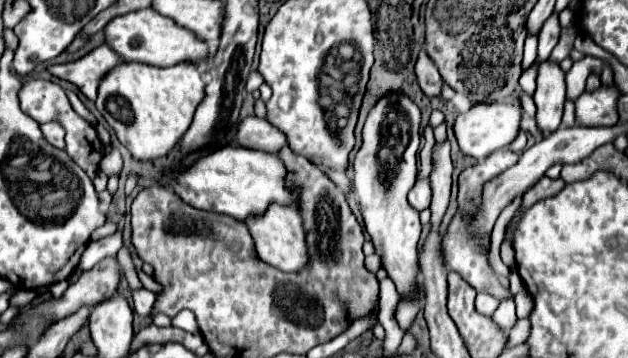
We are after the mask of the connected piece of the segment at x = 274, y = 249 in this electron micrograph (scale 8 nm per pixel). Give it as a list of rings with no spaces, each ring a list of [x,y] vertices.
[[[272,203],[262,215],[246,217],[244,223],[254,239],[256,253],[262,261],[266,261],[268,265],[280,271],[300,271],[306,267],[308,253],[306,253],[306,243],[304,243],[304,227],[302,227],[300,213],[294,207],[290,209],[286,205]]]

